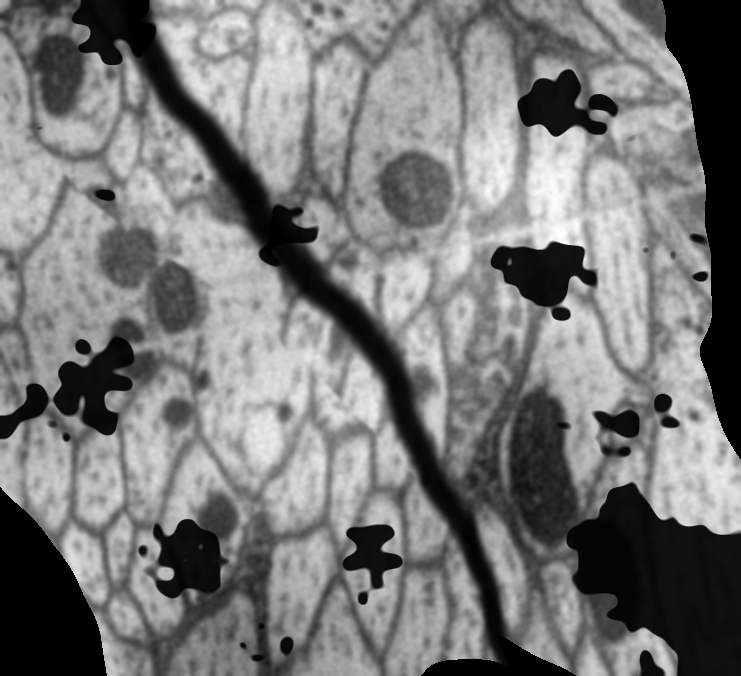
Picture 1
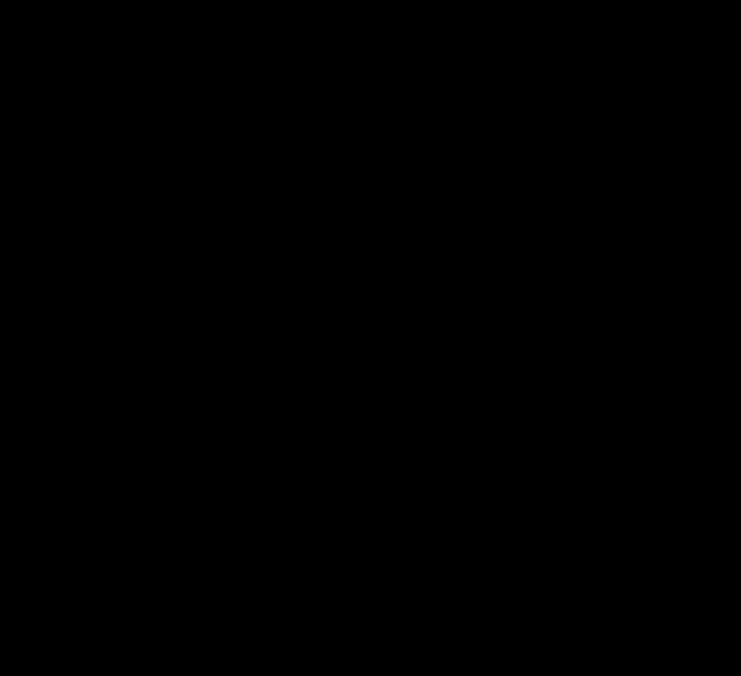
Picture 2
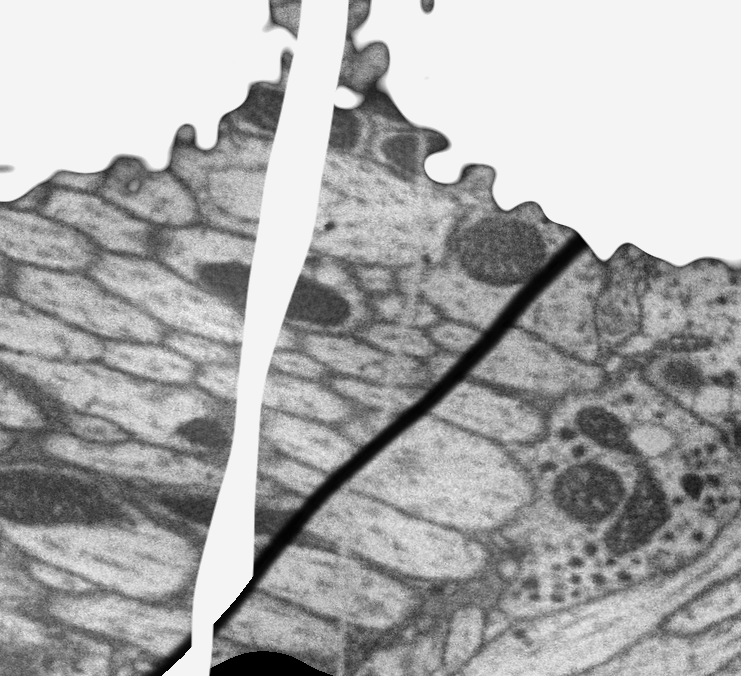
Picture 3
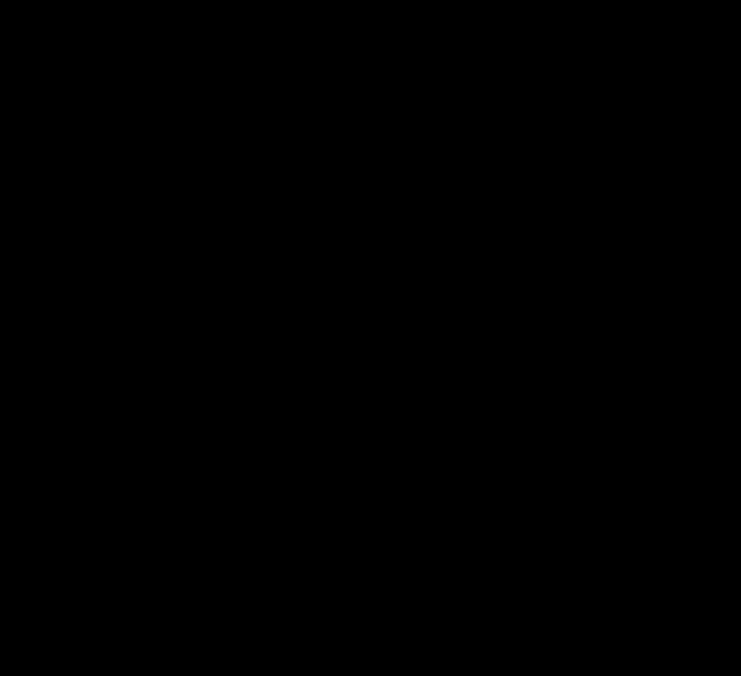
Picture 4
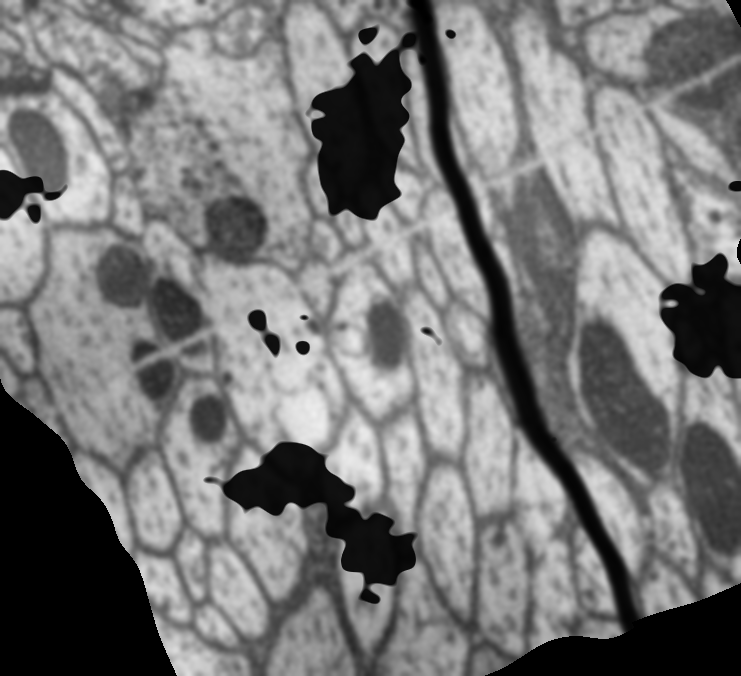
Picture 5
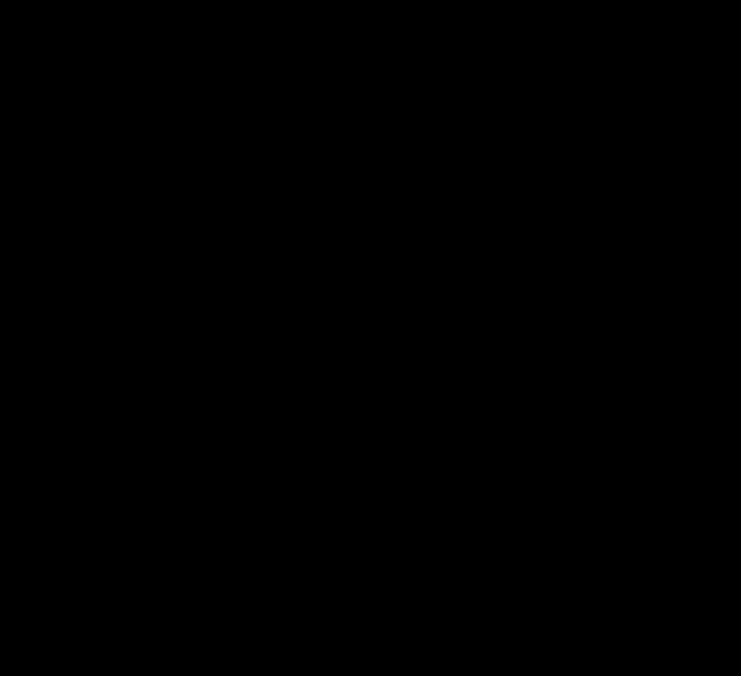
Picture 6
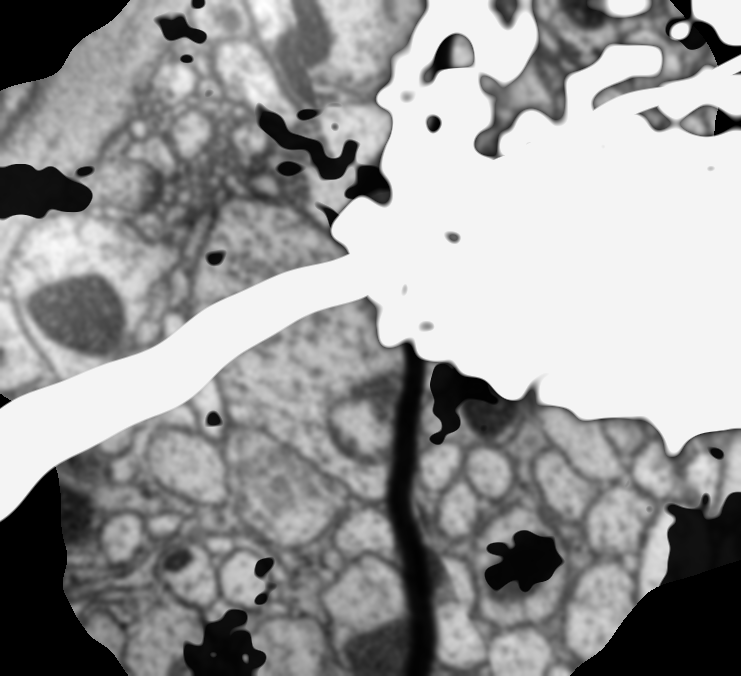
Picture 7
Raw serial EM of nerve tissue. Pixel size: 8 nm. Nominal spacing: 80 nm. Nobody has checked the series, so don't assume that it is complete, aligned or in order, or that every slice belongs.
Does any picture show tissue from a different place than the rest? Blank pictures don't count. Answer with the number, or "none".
7

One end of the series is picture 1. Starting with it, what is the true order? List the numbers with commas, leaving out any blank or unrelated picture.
1, 5, 3

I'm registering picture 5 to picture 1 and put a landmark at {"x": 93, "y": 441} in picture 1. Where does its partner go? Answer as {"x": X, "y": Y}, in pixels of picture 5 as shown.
{"x": 134, "y": 457}

